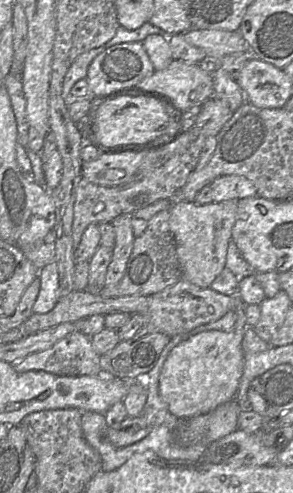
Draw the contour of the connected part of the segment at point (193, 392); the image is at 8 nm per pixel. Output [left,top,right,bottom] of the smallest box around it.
[159,292,249,419]

